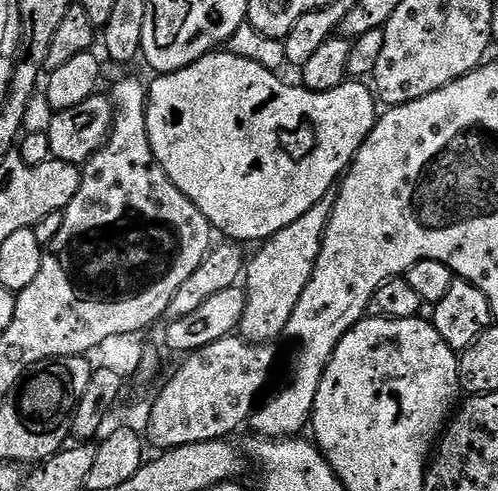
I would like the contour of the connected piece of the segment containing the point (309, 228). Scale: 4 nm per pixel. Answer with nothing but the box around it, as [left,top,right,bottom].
[238,192,335,344]

